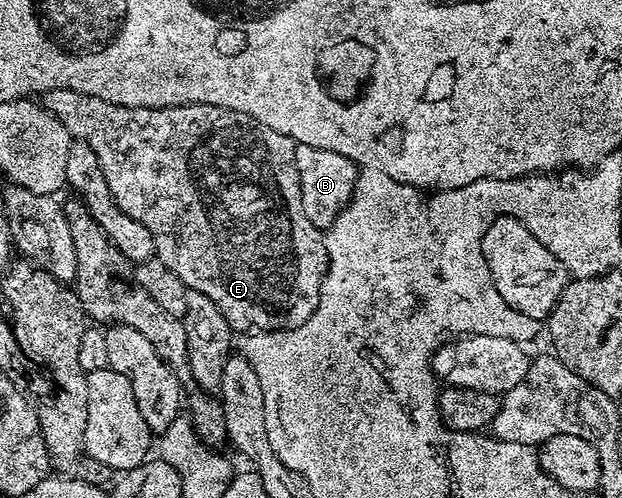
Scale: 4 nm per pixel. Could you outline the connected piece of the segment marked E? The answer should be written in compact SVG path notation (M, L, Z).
M68 89L47 91L45 95L39 96L38 103L67 129L75 142L84 143L94 151L94 157L98 157L102 177L106 179L110 197L117 210L141 223L150 232L156 246L155 258L173 271L189 291L197 291L202 293L203 297L208 297L229 322L233 332L292 331L312 316L320 300L320 286L324 280L324 274L328 272L328 254L323 234L318 229L314 229L314 225L306 221L306 213L302 213L302 193L296 168L298 144L290 137L278 133L276 129L266 129L261 123L256 123L237 111L201 103L191 103L181 107L122 107Z

